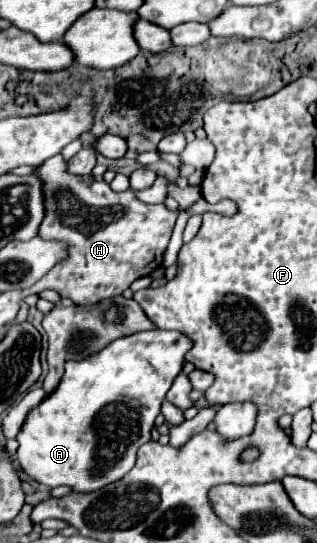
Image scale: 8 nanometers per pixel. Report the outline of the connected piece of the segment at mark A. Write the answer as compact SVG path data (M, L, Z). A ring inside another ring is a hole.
M141 331L127 335L105 347L99 355L83 361L65 363L65 375L57 389L33 407L17 435L17 461L21 469L37 483L47 487L67 485L75 493L99 491L109 483L123 479L137 461L137 449L151 439L151 427L161 413L161 403L171 389L173 379L183 369L183 357L191 349L191 341L179 331Z

